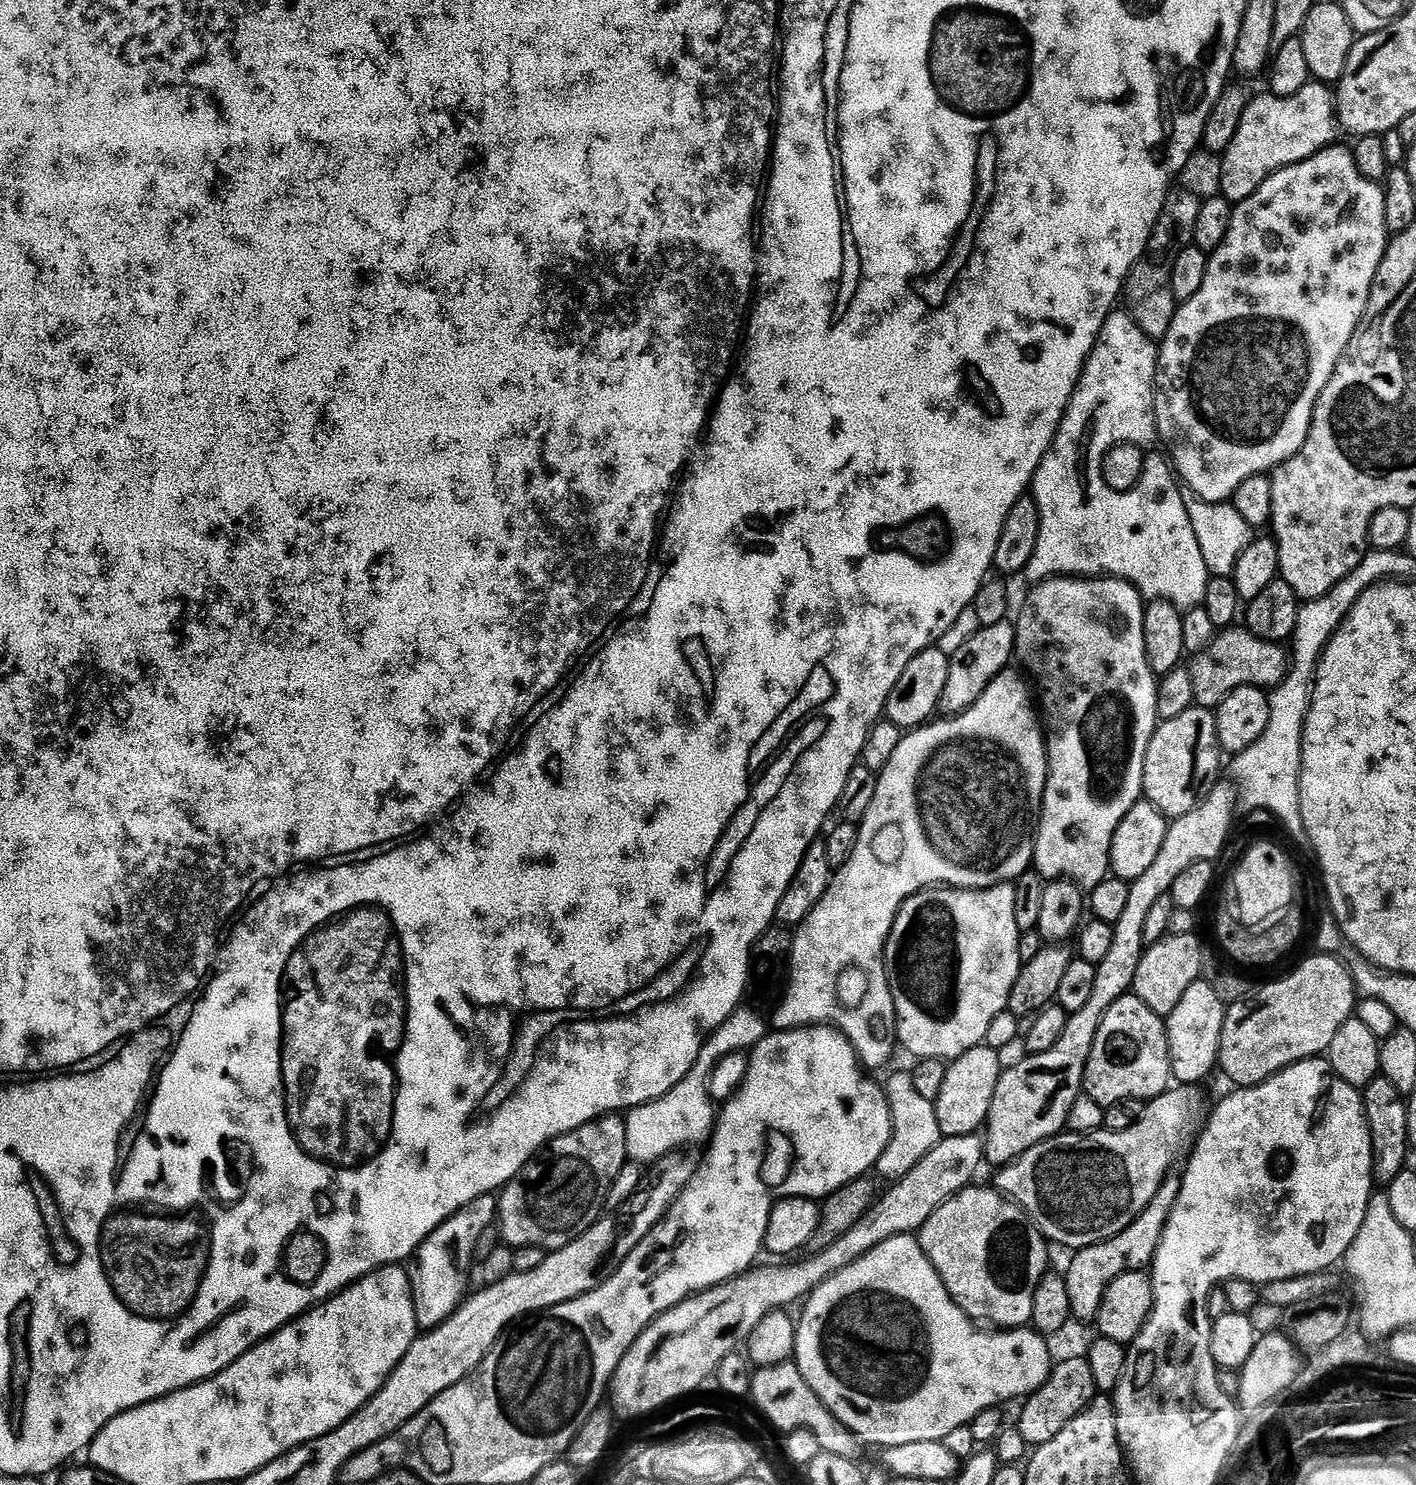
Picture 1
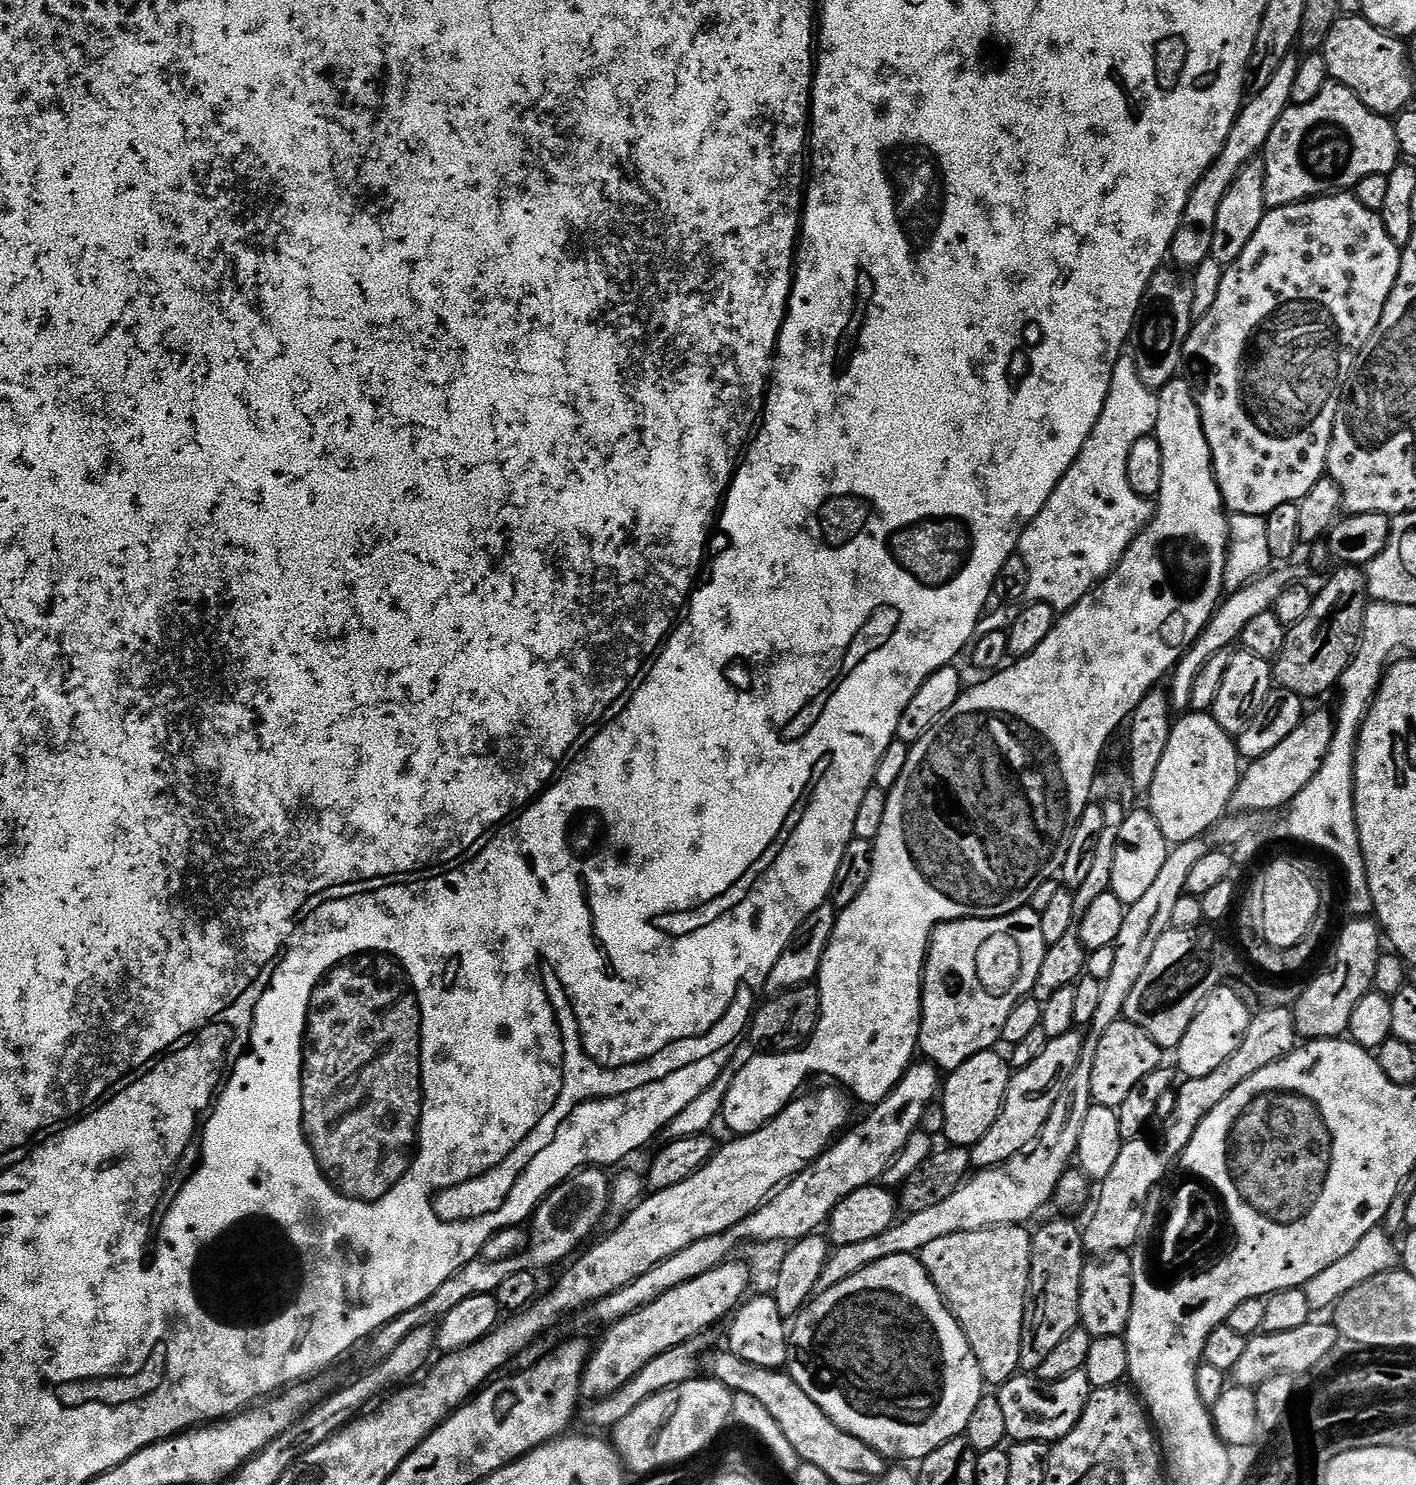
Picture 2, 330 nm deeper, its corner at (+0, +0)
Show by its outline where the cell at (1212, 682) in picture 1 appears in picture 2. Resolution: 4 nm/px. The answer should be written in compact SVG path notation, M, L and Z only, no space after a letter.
M1340 566L1337 567L1337 572L1329 578L1328 581L1324 584L1324 589L1321 592L1317 591L1312 598L1312 605L1310 606L1310 614L1306 614L1306 618L1302 618L1302 622L1291 625L1285 631L1284 641L1282 642L1282 648L1278 655L1275 658L1274 663L1272 664L1272 678L1275 684L1275 687L1285 688L1286 690L1294 690L1294 694L1305 698L1311 698L1311 696L1320 696L1323 692L1328 692L1337 687L1340 682L1340 675L1346 670L1348 663L1352 661L1352 655L1356 653L1356 644L1360 640L1360 631L1362 630L1362 622L1364 621L1364 612L1368 609L1370 603L1370 597L1368 595L1368 582L1365 576L1365 573L1361 571L1359 567L1356 566Z

